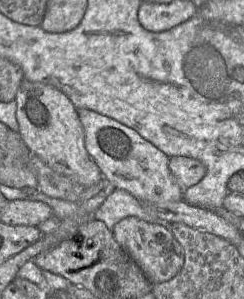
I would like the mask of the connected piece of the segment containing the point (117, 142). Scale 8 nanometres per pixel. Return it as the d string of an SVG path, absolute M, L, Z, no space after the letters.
M77 109L85 134L85 148L95 161L103 177L108 179L116 189L121 189L146 205L183 201L184 190L174 179L169 169L169 157L145 140L134 129L89 109Z

